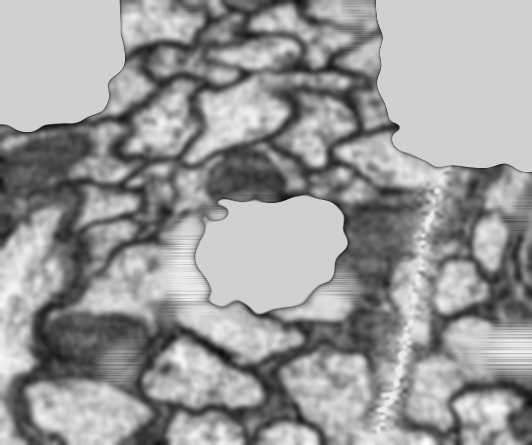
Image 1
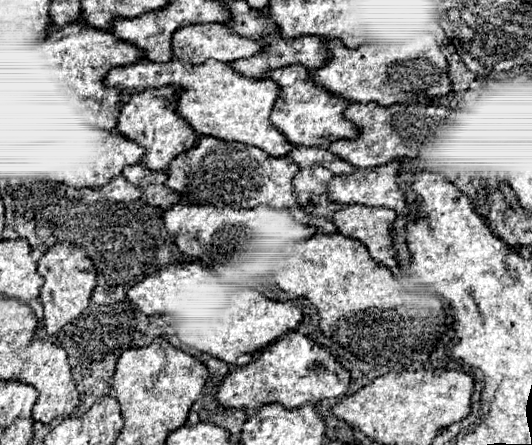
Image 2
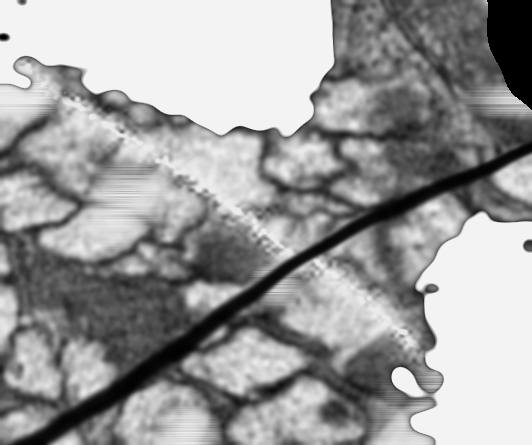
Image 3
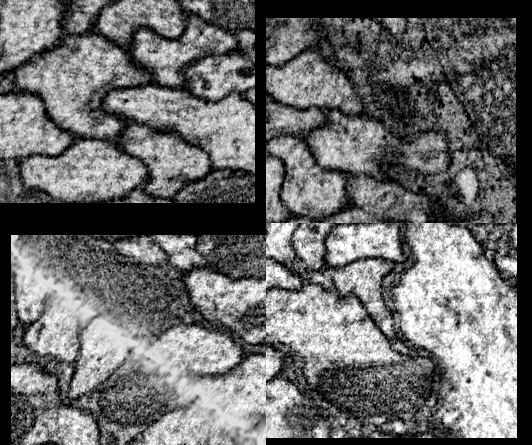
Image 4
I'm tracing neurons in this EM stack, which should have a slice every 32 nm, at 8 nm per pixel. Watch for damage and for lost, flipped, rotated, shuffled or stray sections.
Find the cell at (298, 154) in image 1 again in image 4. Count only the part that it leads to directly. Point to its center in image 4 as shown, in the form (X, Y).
(173, 162)

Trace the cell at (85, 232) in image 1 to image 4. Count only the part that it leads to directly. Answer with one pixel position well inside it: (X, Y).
(364, 279)

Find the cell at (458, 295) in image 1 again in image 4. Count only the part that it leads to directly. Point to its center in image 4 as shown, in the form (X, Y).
(54, 334)

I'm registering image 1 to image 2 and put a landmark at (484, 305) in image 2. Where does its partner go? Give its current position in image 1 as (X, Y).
(5, 318)

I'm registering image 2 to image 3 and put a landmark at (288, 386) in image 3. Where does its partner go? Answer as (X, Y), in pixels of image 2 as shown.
(274, 344)

